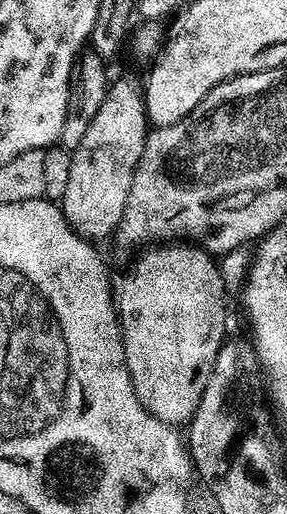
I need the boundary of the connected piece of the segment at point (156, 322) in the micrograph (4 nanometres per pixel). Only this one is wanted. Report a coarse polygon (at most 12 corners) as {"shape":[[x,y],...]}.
{"shape":[[195,242],[147,248],[113,299],[133,388],[190,421],[229,293]]}

